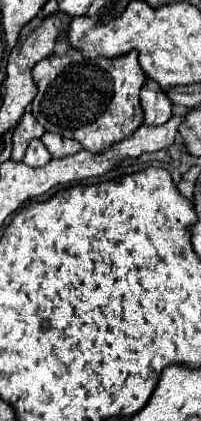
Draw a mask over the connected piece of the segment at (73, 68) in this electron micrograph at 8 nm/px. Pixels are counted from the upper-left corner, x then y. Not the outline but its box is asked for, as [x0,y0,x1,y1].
[31,47,173,153]

